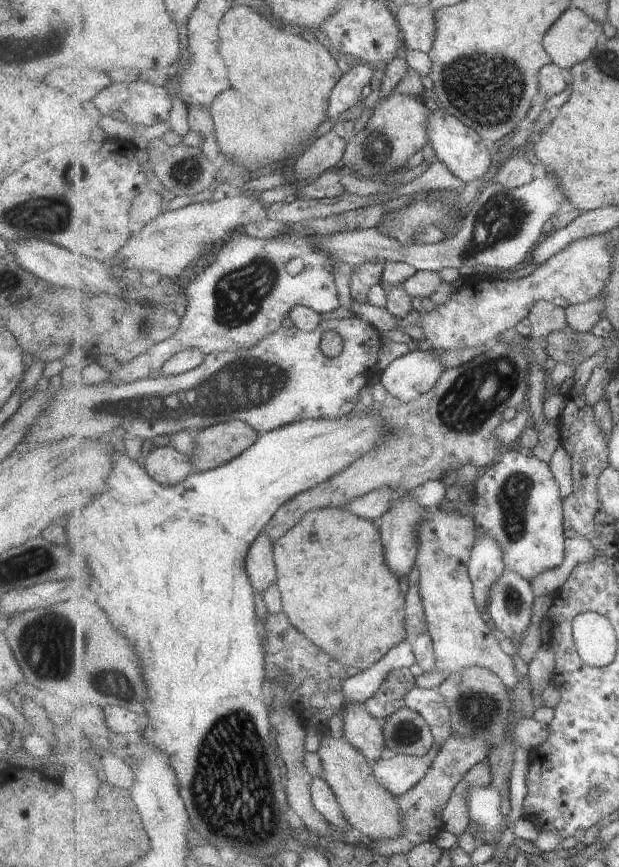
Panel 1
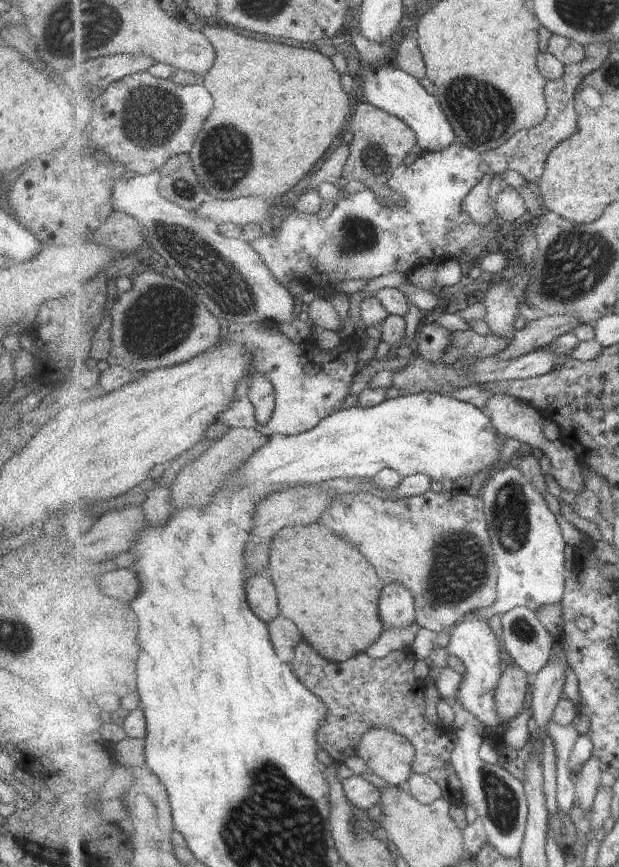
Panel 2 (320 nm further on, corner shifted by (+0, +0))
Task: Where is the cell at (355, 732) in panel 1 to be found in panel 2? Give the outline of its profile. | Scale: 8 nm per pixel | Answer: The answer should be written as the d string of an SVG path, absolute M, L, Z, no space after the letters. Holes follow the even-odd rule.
M370 730L363 735L359 752L371 770L393 787L406 787L415 774L413 743L395 731Z

